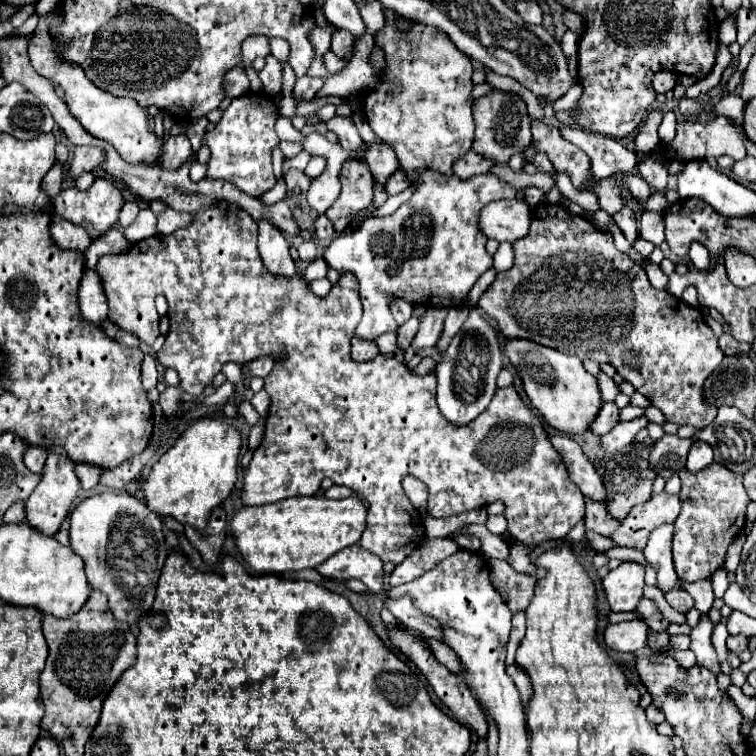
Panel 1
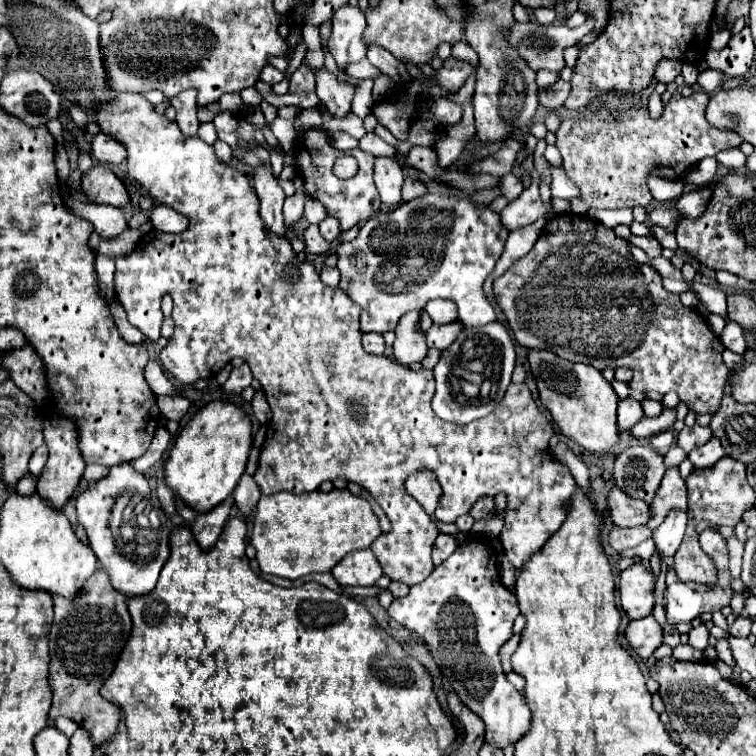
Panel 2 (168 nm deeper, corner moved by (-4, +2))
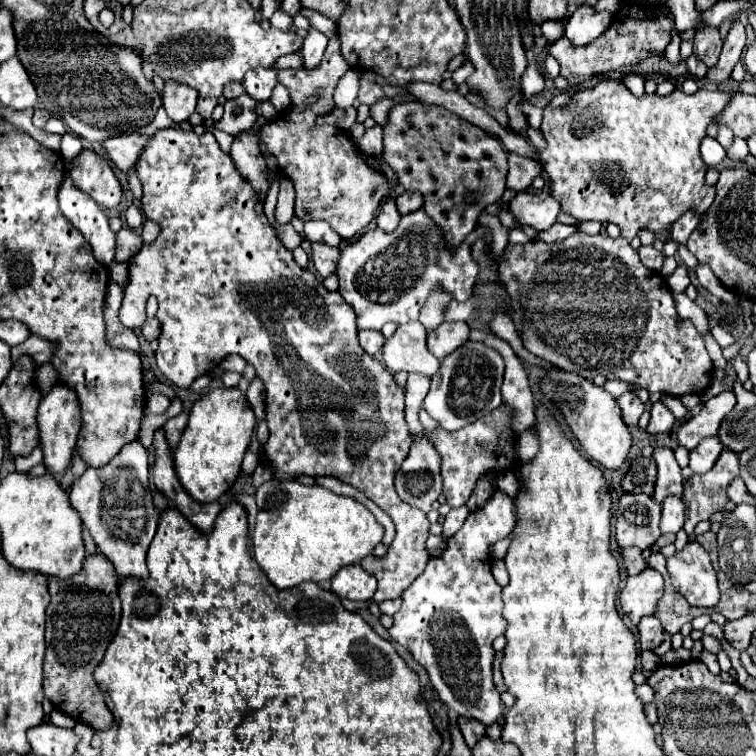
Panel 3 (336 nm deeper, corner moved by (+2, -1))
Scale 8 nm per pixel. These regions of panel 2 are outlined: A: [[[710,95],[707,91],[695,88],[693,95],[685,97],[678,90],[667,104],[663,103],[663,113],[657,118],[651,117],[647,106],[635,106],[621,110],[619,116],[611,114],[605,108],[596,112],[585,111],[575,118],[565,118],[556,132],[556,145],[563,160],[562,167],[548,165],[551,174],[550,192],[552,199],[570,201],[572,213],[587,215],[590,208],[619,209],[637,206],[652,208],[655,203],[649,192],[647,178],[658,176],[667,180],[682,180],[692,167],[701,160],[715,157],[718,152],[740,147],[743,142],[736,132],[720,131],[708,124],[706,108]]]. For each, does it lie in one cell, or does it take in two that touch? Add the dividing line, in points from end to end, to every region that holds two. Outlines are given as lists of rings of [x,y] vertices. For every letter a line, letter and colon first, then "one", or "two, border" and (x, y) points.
A: two, border (562, 167), (562, 170), (578, 190), (578, 195), (570, 201)

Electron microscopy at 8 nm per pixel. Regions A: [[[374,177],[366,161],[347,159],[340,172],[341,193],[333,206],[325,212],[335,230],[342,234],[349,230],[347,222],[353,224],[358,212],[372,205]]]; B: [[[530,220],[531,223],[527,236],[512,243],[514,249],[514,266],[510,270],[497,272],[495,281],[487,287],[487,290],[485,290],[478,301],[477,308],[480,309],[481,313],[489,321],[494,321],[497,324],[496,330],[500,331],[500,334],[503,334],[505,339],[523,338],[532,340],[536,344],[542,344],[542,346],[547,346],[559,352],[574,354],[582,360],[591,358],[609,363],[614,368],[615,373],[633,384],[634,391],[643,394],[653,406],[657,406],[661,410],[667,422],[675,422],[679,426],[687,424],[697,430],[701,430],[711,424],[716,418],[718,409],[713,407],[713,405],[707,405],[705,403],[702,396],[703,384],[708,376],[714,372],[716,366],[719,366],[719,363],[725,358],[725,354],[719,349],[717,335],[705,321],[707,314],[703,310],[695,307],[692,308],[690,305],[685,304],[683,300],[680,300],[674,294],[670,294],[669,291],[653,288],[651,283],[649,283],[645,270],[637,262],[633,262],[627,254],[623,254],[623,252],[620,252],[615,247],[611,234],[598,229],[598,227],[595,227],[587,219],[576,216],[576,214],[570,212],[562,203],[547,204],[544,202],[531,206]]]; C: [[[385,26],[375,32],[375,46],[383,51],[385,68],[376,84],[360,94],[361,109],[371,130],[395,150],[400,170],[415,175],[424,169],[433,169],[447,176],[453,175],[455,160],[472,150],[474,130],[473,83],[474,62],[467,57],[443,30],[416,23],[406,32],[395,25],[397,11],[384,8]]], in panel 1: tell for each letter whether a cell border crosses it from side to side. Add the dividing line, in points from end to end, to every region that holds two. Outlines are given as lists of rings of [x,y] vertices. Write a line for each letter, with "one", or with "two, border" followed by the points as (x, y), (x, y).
A: one
B: one
C: one

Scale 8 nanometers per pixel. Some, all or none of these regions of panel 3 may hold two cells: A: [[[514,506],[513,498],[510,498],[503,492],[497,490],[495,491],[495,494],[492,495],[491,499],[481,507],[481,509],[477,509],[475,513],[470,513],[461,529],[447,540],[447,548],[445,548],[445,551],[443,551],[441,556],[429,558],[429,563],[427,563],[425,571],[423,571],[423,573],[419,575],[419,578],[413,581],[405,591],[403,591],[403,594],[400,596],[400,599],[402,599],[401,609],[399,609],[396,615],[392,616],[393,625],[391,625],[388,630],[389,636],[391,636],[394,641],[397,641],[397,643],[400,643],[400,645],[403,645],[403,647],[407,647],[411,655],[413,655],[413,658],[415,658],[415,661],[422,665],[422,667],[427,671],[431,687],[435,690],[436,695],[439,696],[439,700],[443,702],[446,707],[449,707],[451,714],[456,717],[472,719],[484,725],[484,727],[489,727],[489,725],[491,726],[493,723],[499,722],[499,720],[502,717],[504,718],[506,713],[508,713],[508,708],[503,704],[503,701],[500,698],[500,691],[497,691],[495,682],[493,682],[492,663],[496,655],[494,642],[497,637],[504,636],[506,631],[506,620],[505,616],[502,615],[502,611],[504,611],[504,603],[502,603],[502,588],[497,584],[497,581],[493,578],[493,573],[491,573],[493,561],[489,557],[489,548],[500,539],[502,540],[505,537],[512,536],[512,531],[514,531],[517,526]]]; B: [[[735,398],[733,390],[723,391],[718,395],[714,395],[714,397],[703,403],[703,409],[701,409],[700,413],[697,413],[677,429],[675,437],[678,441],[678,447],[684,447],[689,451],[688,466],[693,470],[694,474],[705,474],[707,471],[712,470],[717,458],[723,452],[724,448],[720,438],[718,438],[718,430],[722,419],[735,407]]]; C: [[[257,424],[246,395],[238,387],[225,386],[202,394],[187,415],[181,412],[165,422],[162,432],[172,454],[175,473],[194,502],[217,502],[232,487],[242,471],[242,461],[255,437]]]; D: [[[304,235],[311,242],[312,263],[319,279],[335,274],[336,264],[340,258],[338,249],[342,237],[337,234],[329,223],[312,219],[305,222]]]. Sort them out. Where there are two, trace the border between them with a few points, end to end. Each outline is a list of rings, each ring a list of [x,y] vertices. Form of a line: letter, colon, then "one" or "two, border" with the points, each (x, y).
A: one
B: two, border (717, 436), (703, 438), (689, 452)
C: two, border (188, 414), (187, 422), (171, 453)
D: two, border (311, 242), (324, 242), (337, 248)

